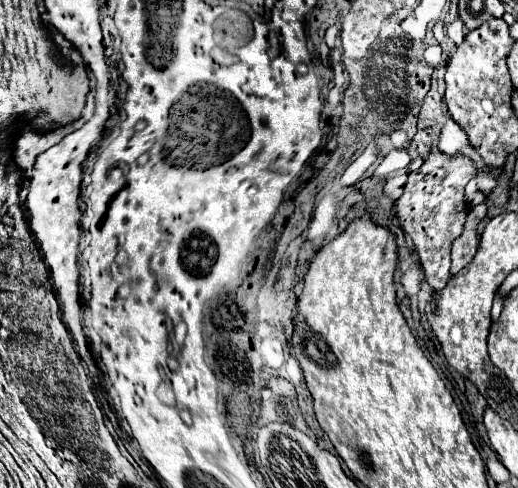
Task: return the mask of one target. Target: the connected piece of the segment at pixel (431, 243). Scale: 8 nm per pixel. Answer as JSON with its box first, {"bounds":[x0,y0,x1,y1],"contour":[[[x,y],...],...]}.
{"bounds":[396,151,476,291],"contour":[[[434,151],[428,155],[420,169],[408,173],[404,195],[396,201],[400,227],[406,235],[410,235],[418,259],[426,271],[426,281],[436,291],[440,291],[450,279],[450,247],[452,241],[460,235],[464,219],[468,215],[464,187],[474,175],[476,167],[470,157]]]}

